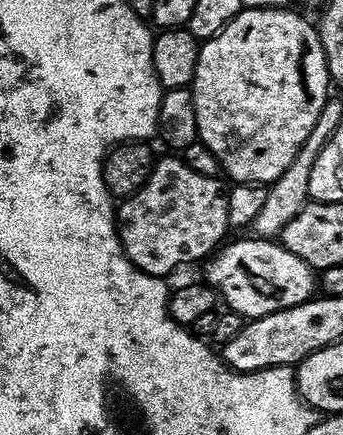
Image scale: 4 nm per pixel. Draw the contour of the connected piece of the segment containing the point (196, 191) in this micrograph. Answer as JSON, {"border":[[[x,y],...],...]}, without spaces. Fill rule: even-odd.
{"border":[[[159,155],[155,159],[152,174],[148,174],[148,182],[144,182],[136,194],[125,197],[116,208],[118,237],[126,257],[141,272],[163,278],[169,277],[169,272],[176,271],[181,264],[190,264],[193,260],[205,261],[227,239],[226,232],[230,228],[227,189],[222,188],[221,179],[218,176],[196,174],[192,166],[184,163],[181,155],[166,155],[170,156]]]}

